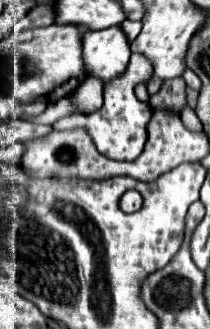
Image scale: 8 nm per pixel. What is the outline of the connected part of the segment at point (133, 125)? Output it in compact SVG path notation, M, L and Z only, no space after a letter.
M132 53L128 68L122 76L115 78L104 85L103 99L104 106L88 116L66 116L60 118L54 128L56 130L74 130L74 128L82 128L86 132L90 132L94 146L98 148L100 154L112 158L112 160L134 160L138 158L138 154L142 154L144 144L146 144L146 122L150 122L150 114L154 112L154 108L150 106L150 102L140 102L134 96L134 87L143 80L149 80L152 77L153 67L145 57L138 53Z

